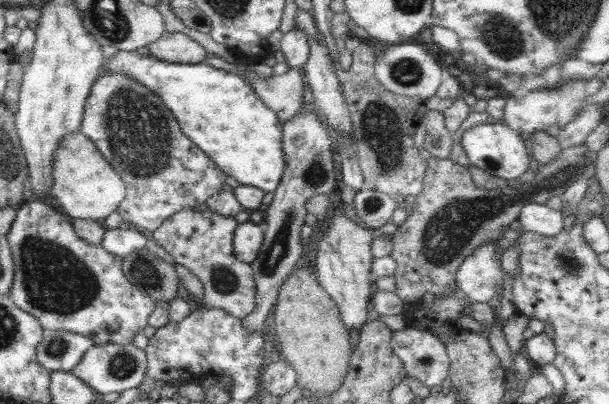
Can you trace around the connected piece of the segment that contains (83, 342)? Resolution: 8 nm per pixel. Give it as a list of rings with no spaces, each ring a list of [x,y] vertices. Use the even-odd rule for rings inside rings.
[[[45,330],[44,339],[37,349],[39,362],[51,371],[72,371],[83,360],[87,351],[95,345],[91,337],[72,333],[71,331]]]

